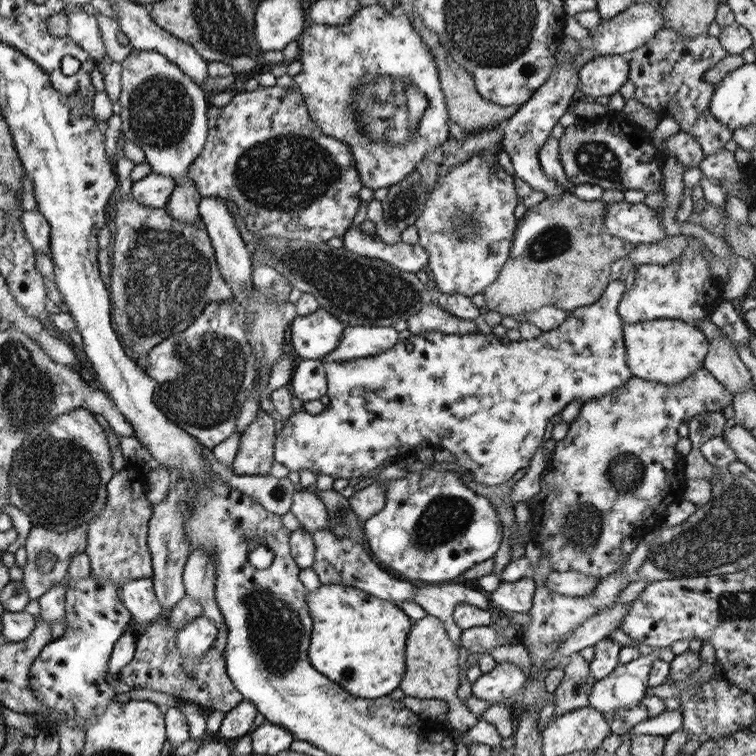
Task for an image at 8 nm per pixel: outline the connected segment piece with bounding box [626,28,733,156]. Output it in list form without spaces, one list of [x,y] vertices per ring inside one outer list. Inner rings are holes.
[[[661,28],[645,44],[626,55],[628,81],[635,85],[632,98],[649,107],[659,118],[677,119],[679,130],[697,139],[703,156],[717,153],[733,134],[733,130],[711,115],[707,104],[715,84],[703,78],[703,74],[727,54],[717,37],[699,34],[685,38],[677,30]]]

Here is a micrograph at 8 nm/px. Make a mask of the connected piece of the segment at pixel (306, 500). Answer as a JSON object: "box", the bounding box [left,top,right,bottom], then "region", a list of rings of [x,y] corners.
{"box":[290,489,327,533],"region":[[[297,489],[292,496],[290,511],[299,526],[312,533],[317,529],[327,529],[327,510],[312,490]]]}

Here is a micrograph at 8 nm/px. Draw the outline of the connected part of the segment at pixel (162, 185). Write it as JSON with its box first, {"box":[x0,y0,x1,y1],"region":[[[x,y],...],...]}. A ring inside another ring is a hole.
{"box":[130,172,174,208],"region":[[[151,172],[147,176],[143,176],[142,180],[133,181],[130,192],[138,204],[152,208],[164,208],[173,188],[174,181],[171,177]]]}

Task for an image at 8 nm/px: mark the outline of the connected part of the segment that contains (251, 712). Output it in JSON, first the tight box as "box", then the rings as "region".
{"box":[217,700,257,740],"region":[[[242,700],[222,717],[221,725],[217,730],[219,736],[225,740],[247,735],[254,727],[255,716],[257,716],[255,706],[250,704],[249,700]]]}

